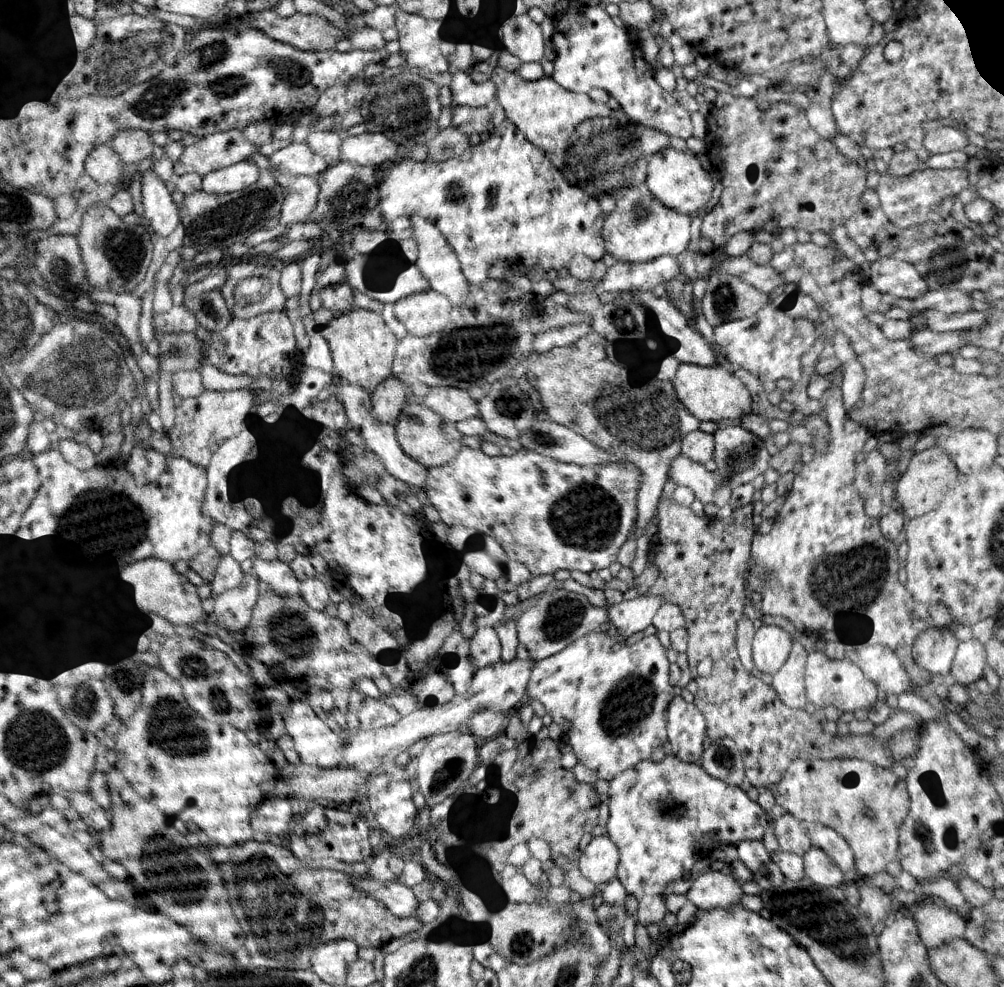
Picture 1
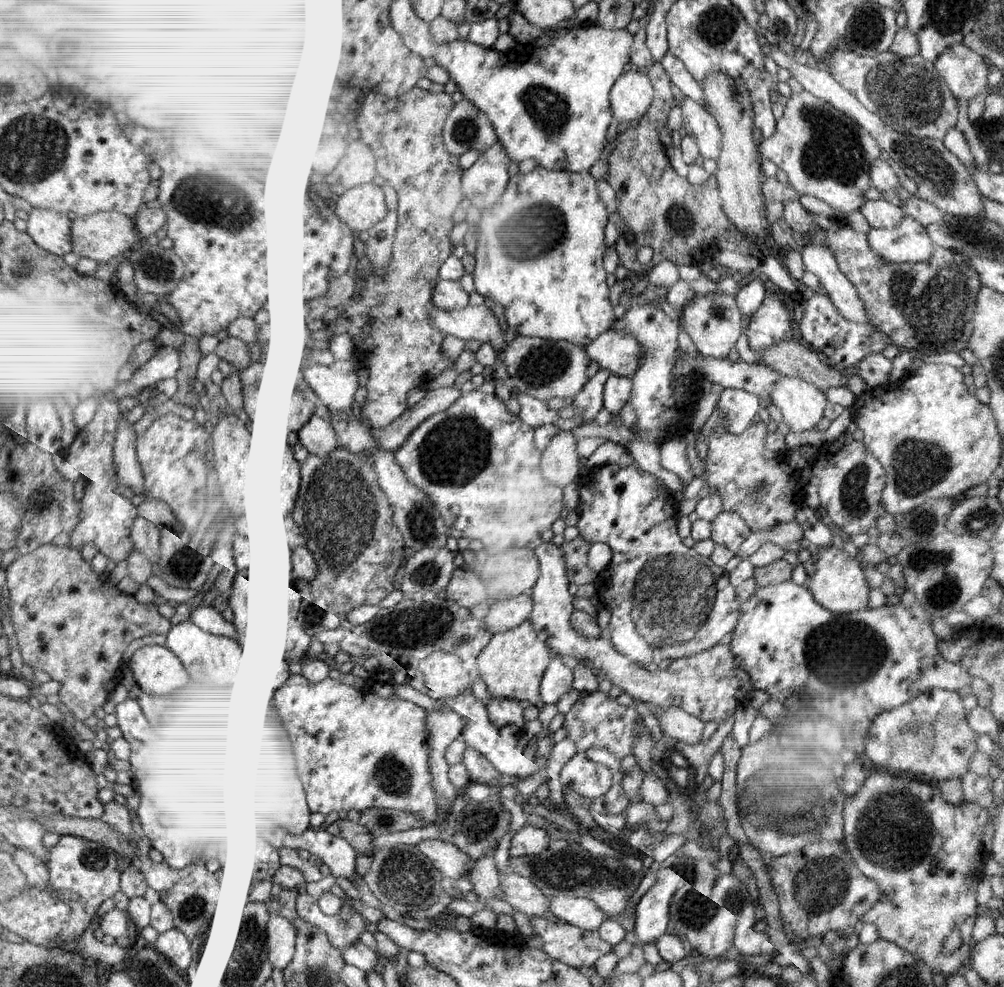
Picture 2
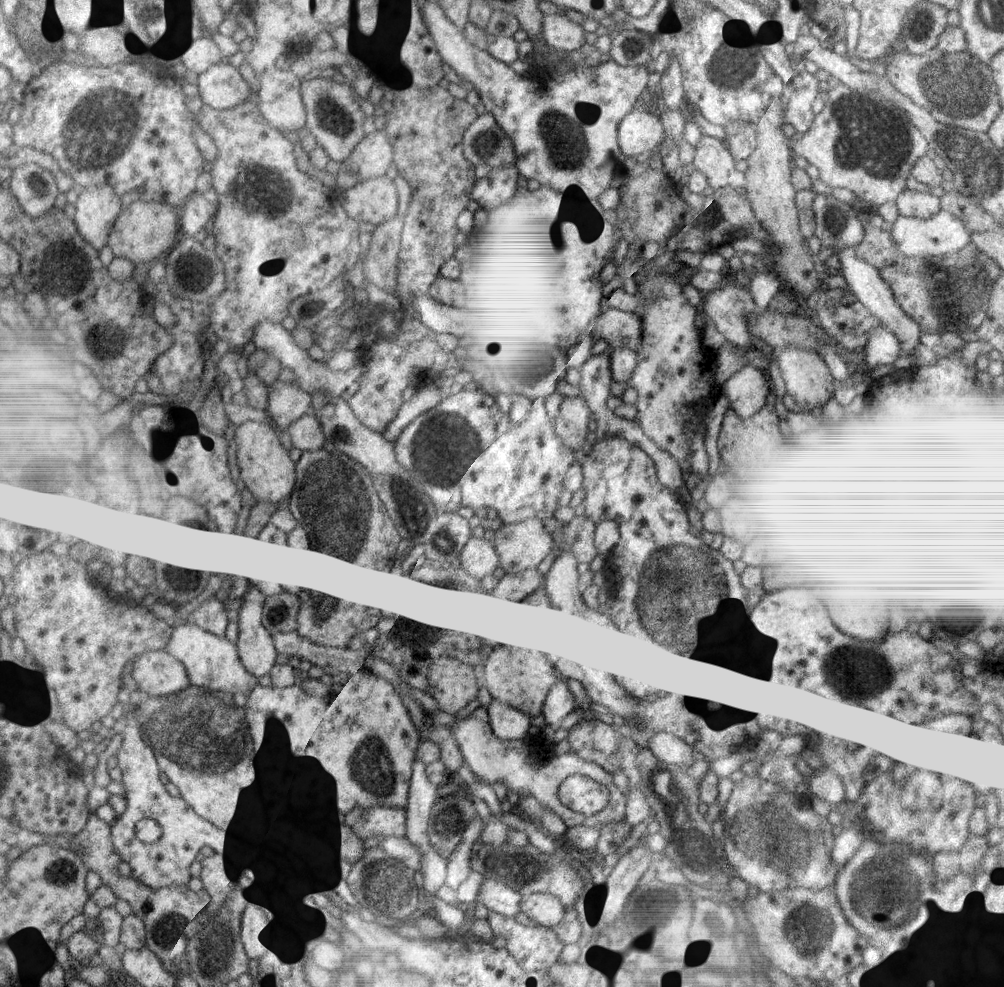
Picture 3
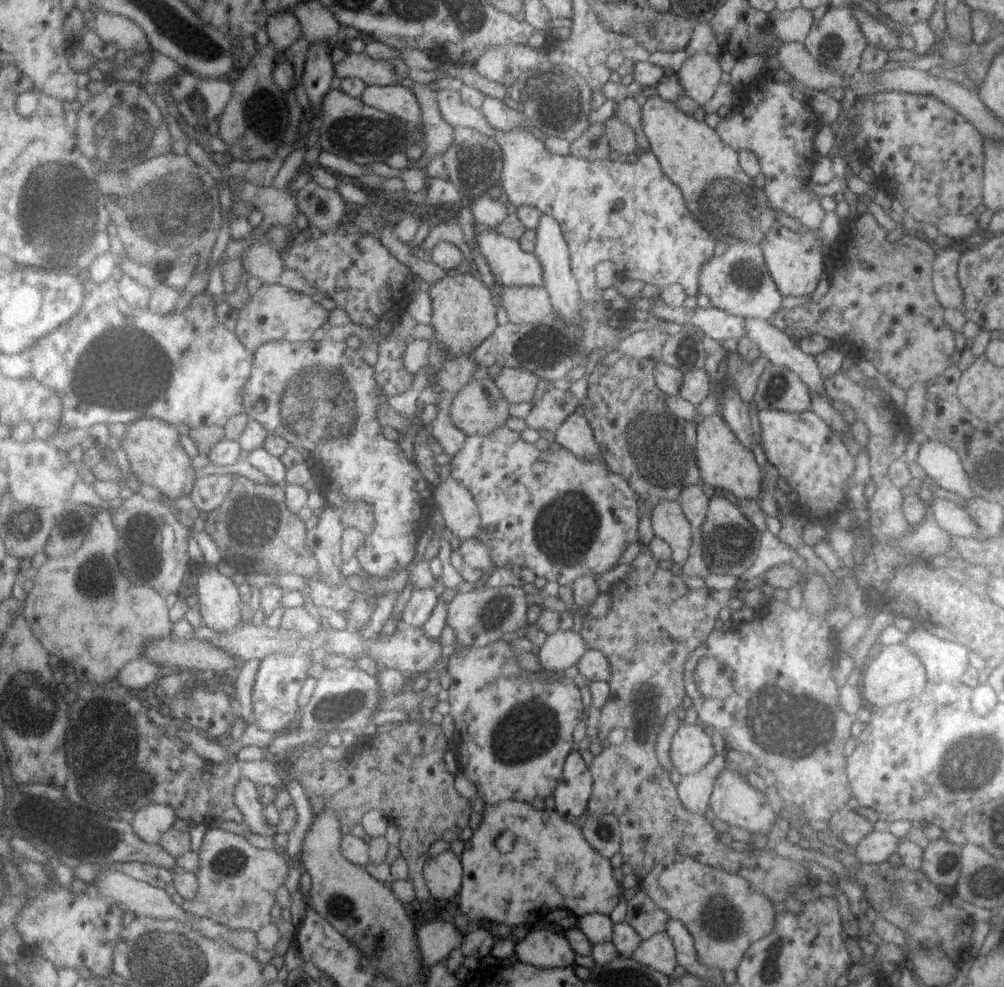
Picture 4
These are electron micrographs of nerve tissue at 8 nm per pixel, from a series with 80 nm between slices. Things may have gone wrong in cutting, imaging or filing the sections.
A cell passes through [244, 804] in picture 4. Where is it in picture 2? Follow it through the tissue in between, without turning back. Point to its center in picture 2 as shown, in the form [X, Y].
[820, 261]

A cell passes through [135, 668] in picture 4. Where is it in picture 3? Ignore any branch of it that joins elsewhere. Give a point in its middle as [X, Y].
[884, 348]

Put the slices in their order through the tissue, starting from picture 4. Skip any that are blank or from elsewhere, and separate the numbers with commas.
4, 1, 2, 3

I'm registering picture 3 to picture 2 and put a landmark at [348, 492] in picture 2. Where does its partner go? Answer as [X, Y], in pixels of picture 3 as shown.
[341, 487]

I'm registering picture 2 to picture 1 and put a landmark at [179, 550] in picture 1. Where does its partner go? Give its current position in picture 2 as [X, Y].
[792, 597]

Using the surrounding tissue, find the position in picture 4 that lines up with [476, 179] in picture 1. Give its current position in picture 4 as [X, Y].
[600, 190]

